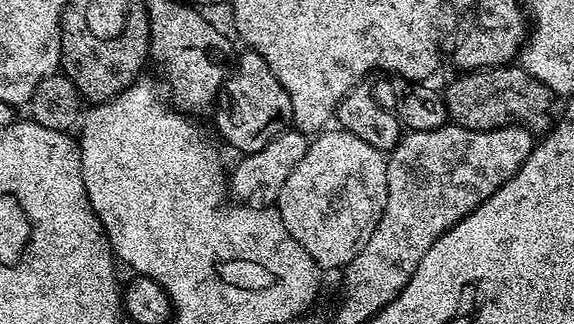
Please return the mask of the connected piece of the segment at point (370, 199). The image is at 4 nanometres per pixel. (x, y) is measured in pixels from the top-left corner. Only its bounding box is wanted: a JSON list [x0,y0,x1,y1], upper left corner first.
[274,128,388,271]

